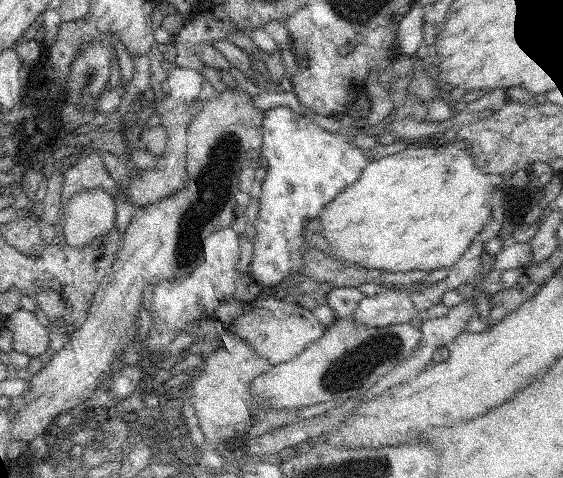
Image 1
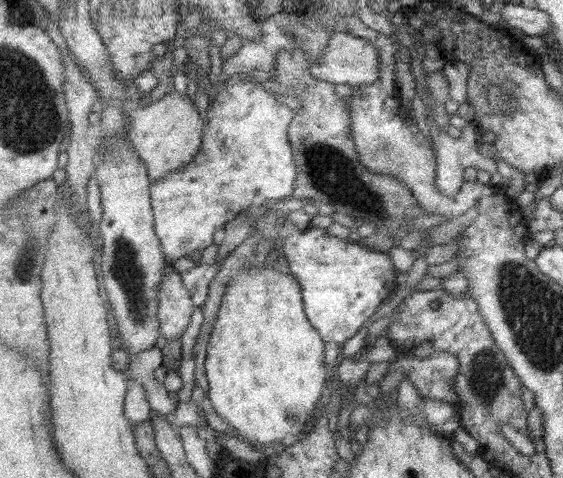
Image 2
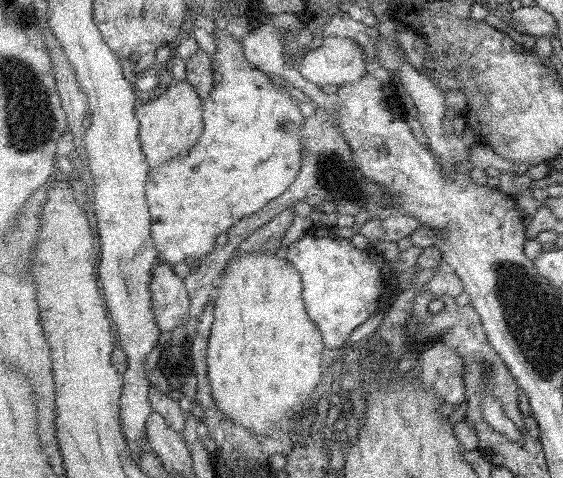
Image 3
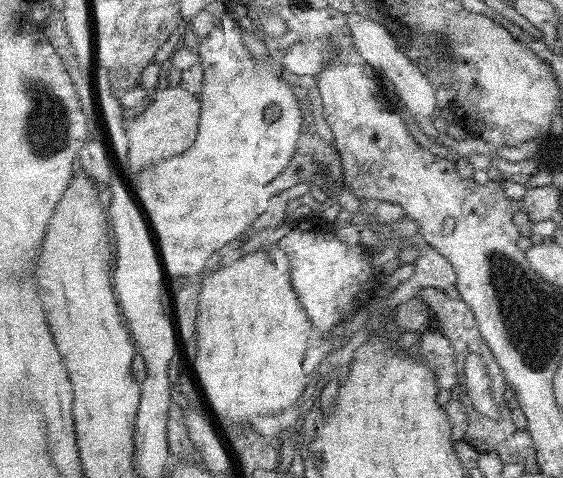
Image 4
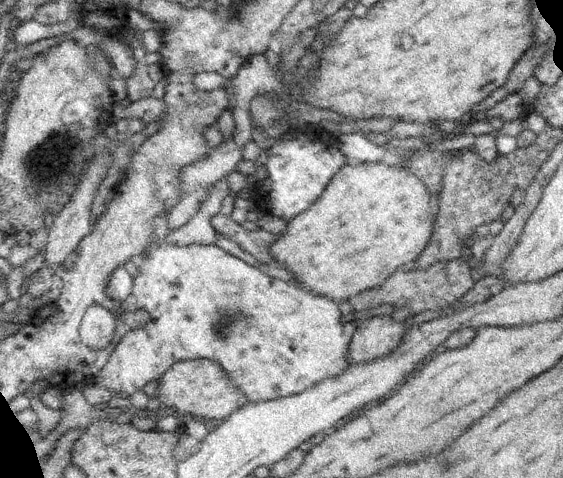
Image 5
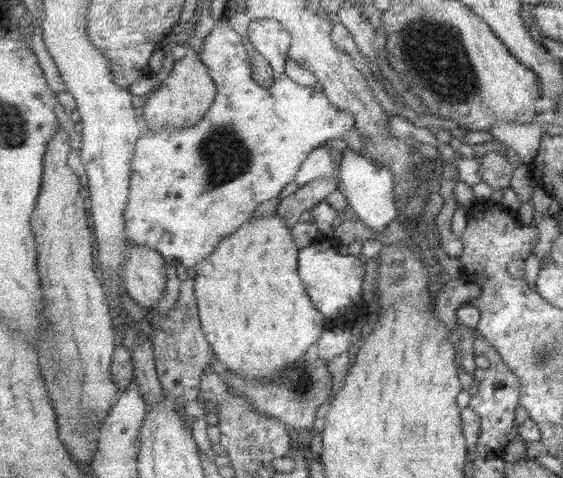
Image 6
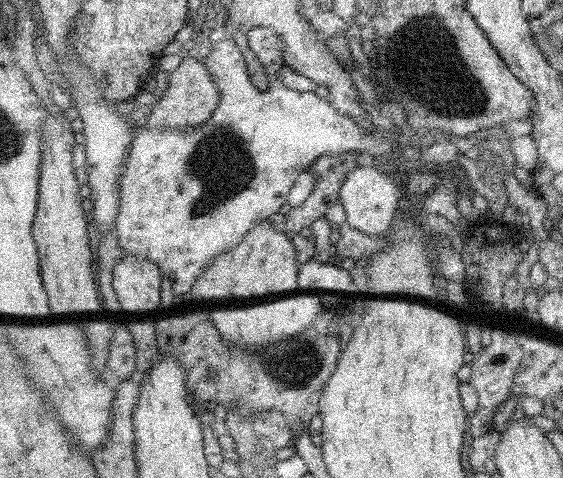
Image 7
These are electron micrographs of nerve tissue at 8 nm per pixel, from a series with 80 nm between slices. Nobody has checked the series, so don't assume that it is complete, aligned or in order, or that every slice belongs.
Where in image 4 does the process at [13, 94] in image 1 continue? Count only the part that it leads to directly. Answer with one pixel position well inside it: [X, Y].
[542, 14]

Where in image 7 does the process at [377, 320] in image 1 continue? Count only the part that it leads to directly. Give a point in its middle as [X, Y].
[138, 284]

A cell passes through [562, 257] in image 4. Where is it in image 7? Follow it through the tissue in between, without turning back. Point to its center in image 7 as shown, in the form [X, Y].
[556, 311]

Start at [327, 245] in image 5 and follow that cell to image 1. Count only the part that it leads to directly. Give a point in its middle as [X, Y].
[417, 208]

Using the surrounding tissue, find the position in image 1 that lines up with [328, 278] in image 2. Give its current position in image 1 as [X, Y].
[304, 175]

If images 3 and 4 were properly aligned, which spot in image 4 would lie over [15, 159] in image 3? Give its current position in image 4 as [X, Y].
[36, 166]

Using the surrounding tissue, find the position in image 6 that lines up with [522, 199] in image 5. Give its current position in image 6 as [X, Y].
[223, 476]

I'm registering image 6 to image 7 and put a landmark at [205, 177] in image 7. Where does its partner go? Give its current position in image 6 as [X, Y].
[206, 162]

